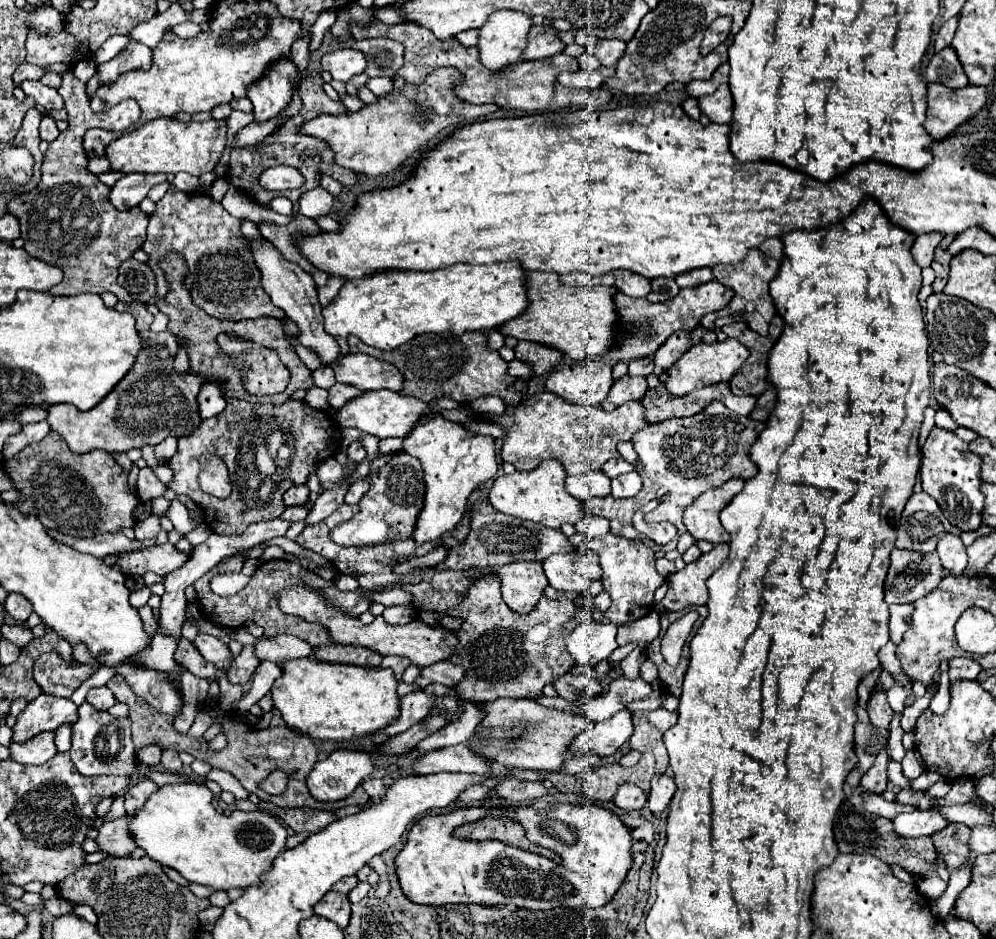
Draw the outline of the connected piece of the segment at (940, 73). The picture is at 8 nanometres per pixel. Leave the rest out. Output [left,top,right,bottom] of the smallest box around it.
[927,47,969,89]

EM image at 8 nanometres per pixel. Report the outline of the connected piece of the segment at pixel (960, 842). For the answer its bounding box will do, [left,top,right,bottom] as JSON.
[931,823,971,873]

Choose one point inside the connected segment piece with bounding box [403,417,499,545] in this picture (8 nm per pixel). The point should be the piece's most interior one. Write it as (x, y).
(456, 462)

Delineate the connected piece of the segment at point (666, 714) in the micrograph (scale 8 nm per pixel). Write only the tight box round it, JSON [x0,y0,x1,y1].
[629,709,677,775]

